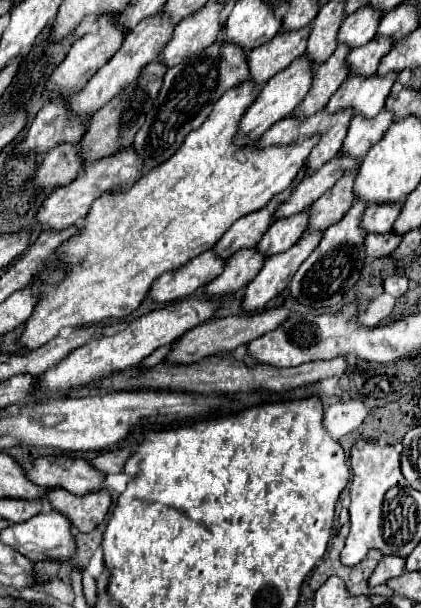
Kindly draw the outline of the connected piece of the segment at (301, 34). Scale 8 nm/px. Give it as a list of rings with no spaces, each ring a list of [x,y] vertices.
[[[311,26],[301,30],[279,32],[273,40],[249,52],[249,70],[255,84],[267,82],[273,74],[285,70],[295,58],[305,54],[307,34],[311,34]]]

